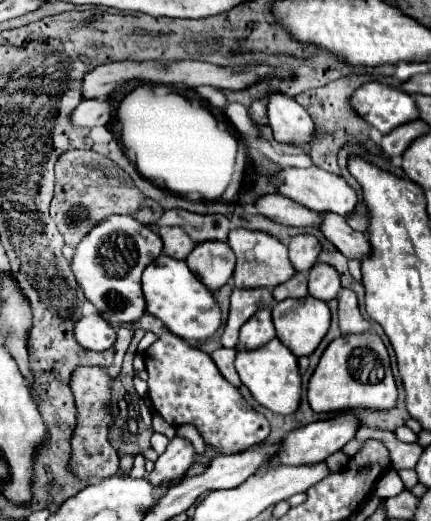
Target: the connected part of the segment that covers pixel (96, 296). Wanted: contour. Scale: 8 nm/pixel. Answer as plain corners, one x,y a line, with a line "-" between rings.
110,215
104,221
100,221
78,243
76,253
72,257
72,273
74,273
74,277
78,281
78,285
82,287
86,299
100,313
112,315
116,321
122,321
122,323
138,321
144,315
144,311
146,311
146,301
144,301
142,289
140,289
140,277
142,277
142,271
146,269
146,265
150,265
160,253
162,253
162,243
160,243
160,237
156,235
156,231
152,231
146,225
142,225
132,215

